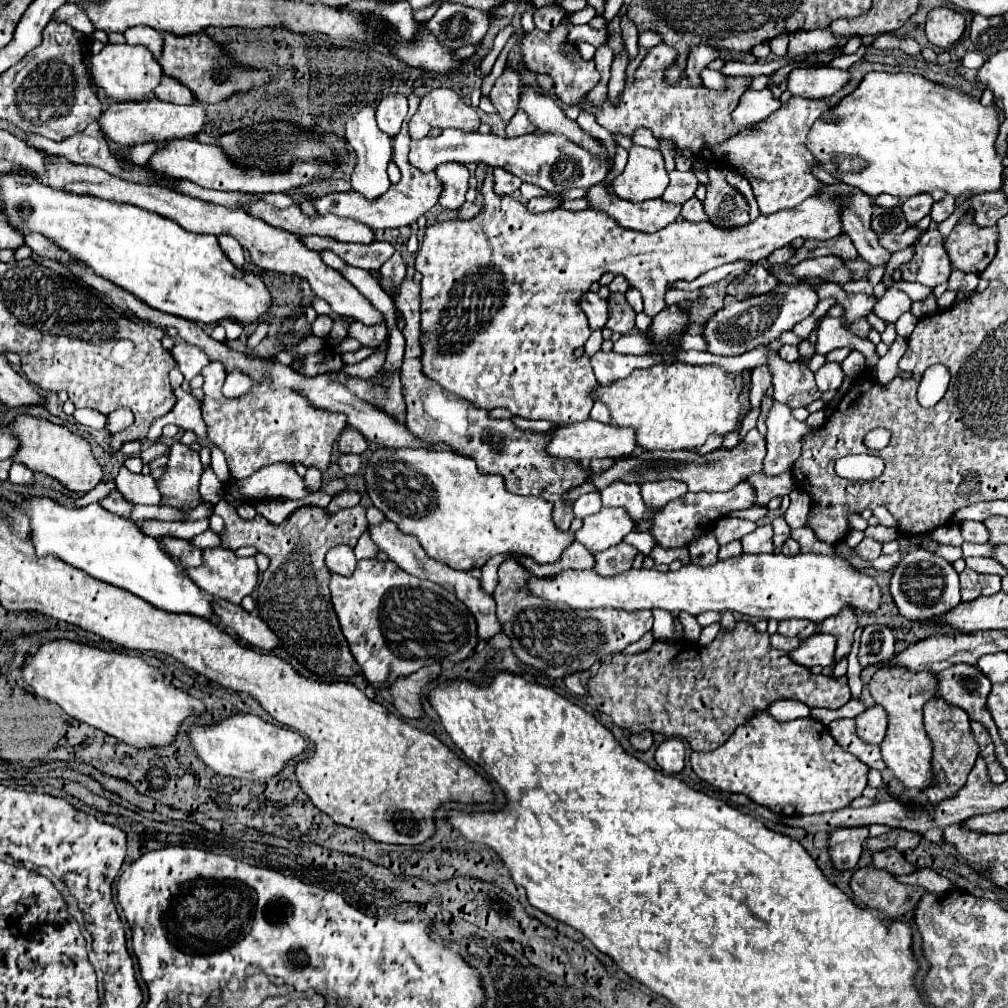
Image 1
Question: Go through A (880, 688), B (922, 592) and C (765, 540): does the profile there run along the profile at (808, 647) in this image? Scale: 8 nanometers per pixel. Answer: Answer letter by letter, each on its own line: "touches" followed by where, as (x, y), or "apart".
A: apart
B: apart
C: apart

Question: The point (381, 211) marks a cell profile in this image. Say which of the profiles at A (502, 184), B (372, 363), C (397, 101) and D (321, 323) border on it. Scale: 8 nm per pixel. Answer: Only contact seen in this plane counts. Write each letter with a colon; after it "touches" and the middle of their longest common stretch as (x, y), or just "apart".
A: apart
B: apart
C: touches (405, 117)
D: apart

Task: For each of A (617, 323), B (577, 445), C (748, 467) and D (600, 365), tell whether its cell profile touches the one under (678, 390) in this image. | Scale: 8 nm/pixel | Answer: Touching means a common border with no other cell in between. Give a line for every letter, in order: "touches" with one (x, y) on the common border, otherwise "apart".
A: apart
B: touches (634, 433)
C: touches (668, 450)
D: touches (632, 371)

